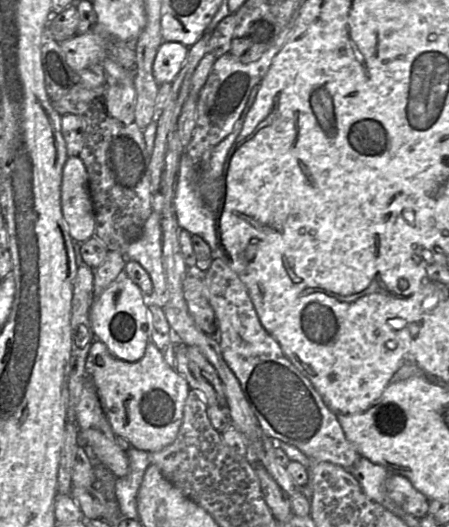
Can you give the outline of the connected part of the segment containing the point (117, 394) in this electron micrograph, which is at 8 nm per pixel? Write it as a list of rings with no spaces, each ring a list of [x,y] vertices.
[[[95,339],[89,350],[87,374],[115,436],[124,437],[130,446],[149,453],[162,450],[176,439],[191,389],[186,379],[165,362],[152,341],[140,360],[127,362],[114,357],[102,341]]]

